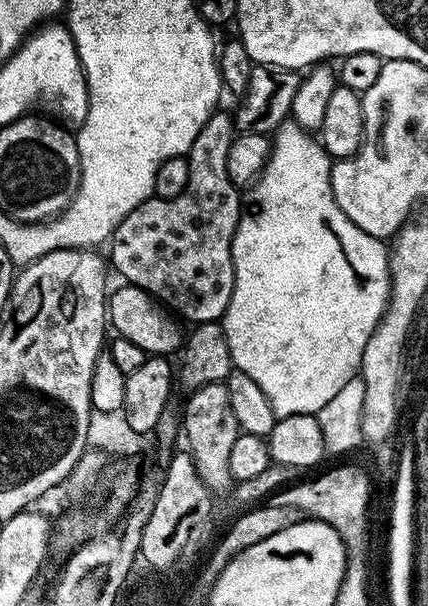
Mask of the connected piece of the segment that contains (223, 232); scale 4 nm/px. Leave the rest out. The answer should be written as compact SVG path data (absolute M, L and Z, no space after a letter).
M215 109L204 121L204 129L196 133L196 141L192 141L185 157L188 161L188 185L178 197L145 199L124 221L108 240L110 255L108 263L123 275L125 282L138 286L153 299L157 299L171 312L179 311L191 324L213 323L221 320L228 309L228 301L234 288L234 254L230 248L234 242L234 234L238 222L242 219L244 199L240 196L240 188L232 185L232 177L228 177L228 149L236 134L234 116L228 110Z

